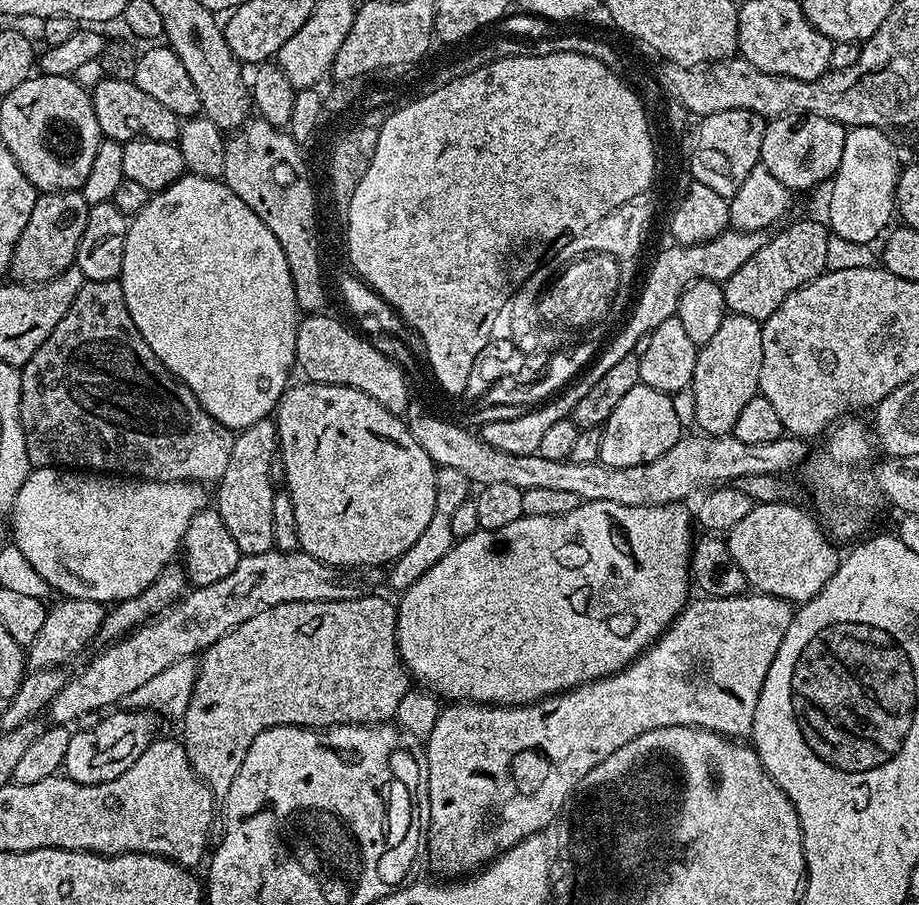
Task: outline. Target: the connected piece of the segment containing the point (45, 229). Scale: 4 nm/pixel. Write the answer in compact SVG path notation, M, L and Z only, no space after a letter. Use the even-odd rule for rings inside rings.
M78 190L37 195L34 210L30 210L30 218L12 251L11 279L21 284L41 284L73 267L82 230L86 230L89 207Z

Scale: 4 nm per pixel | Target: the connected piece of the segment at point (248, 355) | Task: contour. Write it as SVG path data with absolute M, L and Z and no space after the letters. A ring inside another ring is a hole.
M185 174L174 181L168 188L155 193L147 206L134 217L131 217L126 234L126 254L122 258L120 271L122 294L126 298L126 306L130 310L130 318L134 318L134 326L138 326L138 334L146 338L146 346L158 354L158 358L174 375L186 385L198 398L198 402L222 426L239 430L259 420L267 420L275 413L280 397L289 387L288 375L294 372L296 362L296 326L298 309L294 282L290 278L290 266L286 262L286 254L282 254L282 246L278 246L278 238L270 234L266 222L224 185L223 179L207 180L201 176Z

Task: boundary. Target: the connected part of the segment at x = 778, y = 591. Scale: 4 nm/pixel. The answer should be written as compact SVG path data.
M779 500L769 504L753 503L750 514L726 533L726 539L738 570L746 574L749 589L791 600L799 606L824 589L838 570L842 556L836 553L829 533L815 515L812 517L806 509L788 503Z

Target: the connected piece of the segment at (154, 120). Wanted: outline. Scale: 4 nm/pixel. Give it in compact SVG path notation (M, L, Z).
M100 78L96 85L91 85L90 95L94 106L94 118L98 118L101 137L109 140L119 140L127 142L137 138L141 140L153 140L154 142L176 142L180 139L181 117L174 114L167 106L162 106L162 102L157 102L150 98L150 94L138 90L138 86L131 80L110 80Z

